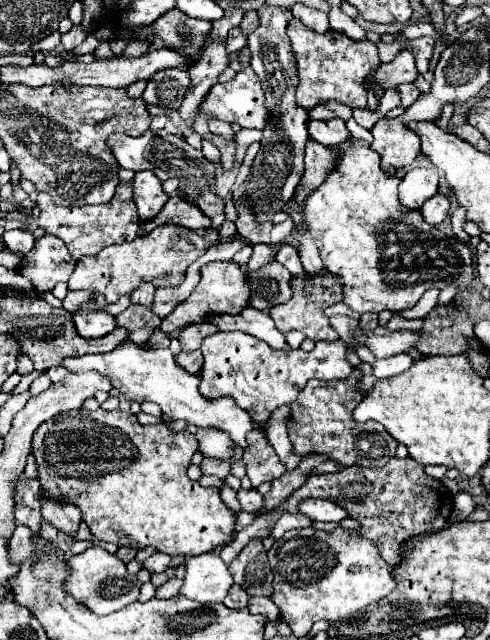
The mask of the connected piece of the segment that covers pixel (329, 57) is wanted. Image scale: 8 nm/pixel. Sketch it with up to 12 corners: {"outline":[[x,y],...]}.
{"outline":[[286,27],[296,103],[368,109],[378,49],[344,33]]}

